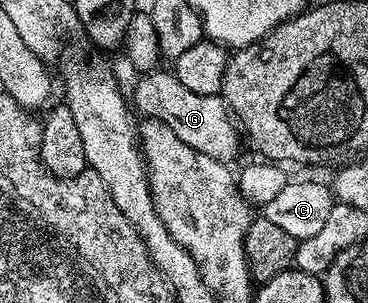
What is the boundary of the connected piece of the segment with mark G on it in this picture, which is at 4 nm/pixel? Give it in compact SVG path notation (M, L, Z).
M155 69L139 78L141 80L137 83L132 95L134 101L131 97L133 108L136 111L138 109L145 118L156 119L162 124L168 125L172 129L172 133L175 133L176 137L180 138L180 141L191 146L192 149L196 149L197 152L204 153L208 157L218 155L218 160L220 160L220 155L228 155L232 160L235 160L238 155L238 149L236 148L237 126L232 122L231 116L228 114L226 101L219 94L212 96L198 95L198 93L194 93L194 91L184 87L173 72L167 71L166 73L162 70Z

